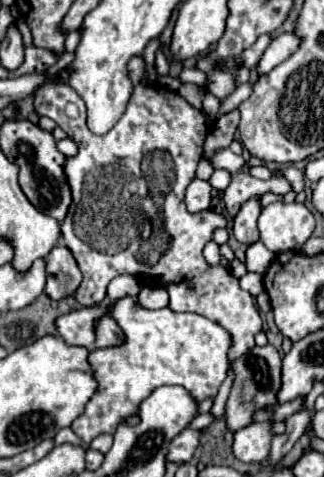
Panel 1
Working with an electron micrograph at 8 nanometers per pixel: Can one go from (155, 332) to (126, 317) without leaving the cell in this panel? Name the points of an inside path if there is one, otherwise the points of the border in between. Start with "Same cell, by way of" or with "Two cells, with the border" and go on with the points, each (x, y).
Same cell, by way of (128, 325)

